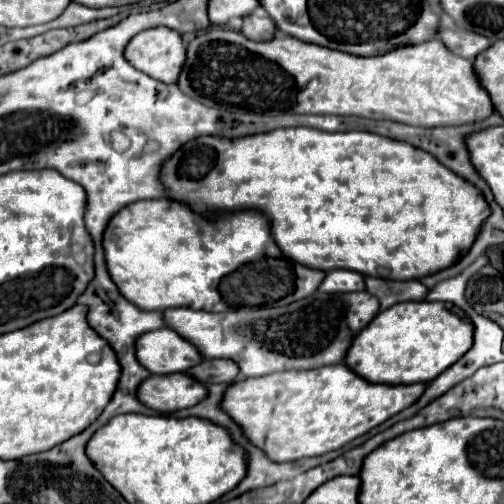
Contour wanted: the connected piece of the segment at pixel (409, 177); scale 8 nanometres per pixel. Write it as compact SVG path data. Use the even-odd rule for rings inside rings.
M279 128L237 140L201 136L183 146L163 164L163 184L173 200L183 200L195 212L233 212L255 208L271 222L281 252L315 270L345 268L363 276L387 280L421 280L453 266L471 250L483 220L491 216L479 188L459 180L455 172L401 140L381 138L365 130L321 132L313 128Z

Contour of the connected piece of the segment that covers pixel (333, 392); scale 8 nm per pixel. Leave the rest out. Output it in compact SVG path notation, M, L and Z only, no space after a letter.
M345 364L315 368L315 370L287 370L275 372L269 376L239 380L235 386L225 390L223 408L225 412L243 426L247 438L259 446L273 462L291 462L309 456L321 456L333 450L339 450L347 442L367 434L375 426L383 424L391 416L409 408L425 392L427 384L377 384L369 382Z

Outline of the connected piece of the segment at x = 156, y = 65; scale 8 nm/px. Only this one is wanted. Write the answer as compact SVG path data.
M165 26L139 32L125 48L125 58L155 80L173 84L183 70L185 42L179 32Z

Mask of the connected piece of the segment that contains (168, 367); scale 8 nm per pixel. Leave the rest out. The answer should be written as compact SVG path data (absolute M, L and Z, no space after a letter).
M171 328L147 332L137 340L137 358L153 374L187 372L203 362L203 354L181 334Z

